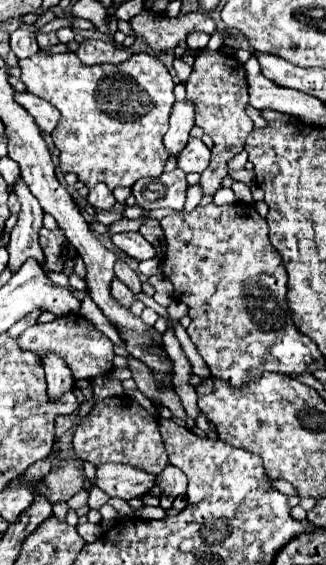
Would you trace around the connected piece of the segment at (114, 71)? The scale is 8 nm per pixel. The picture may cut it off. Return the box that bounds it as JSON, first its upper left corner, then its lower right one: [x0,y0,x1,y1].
[19,52,175,190]

